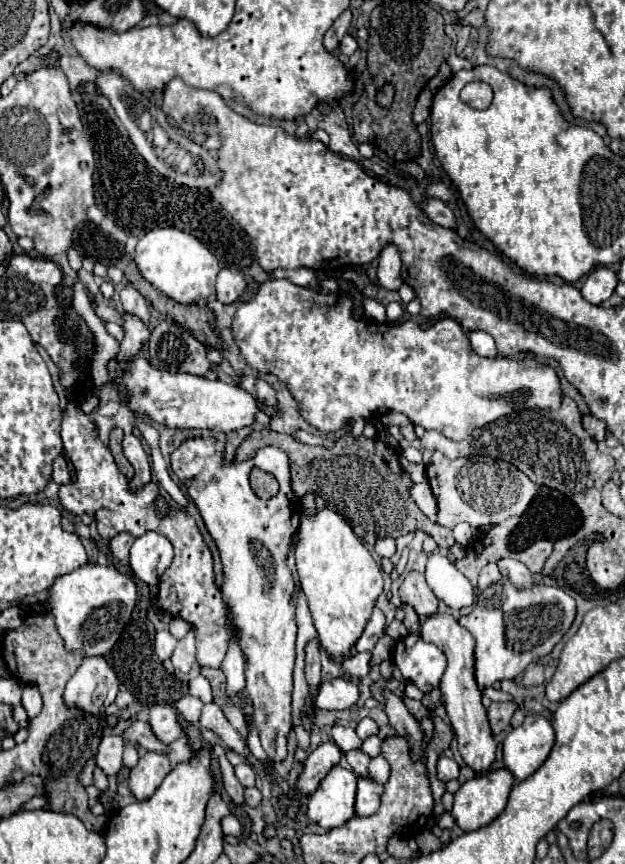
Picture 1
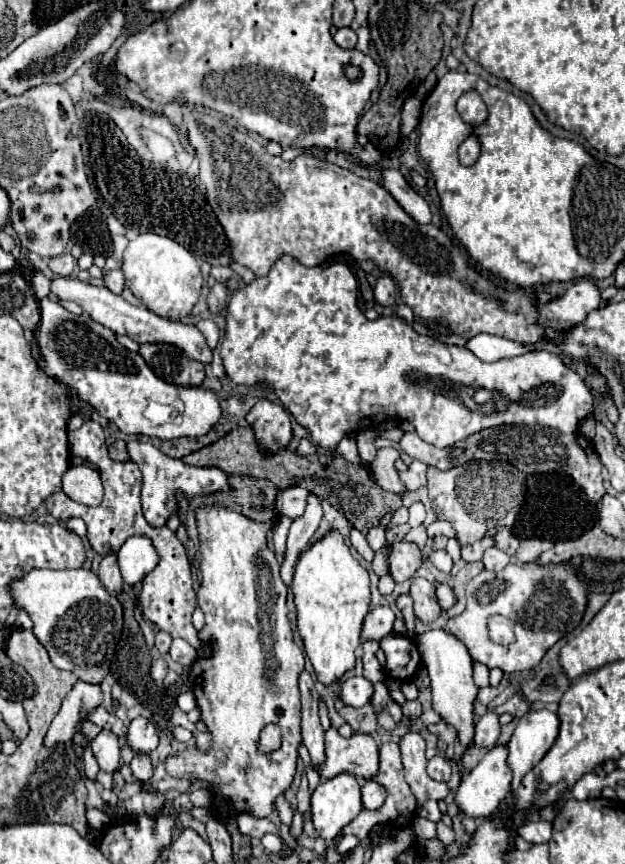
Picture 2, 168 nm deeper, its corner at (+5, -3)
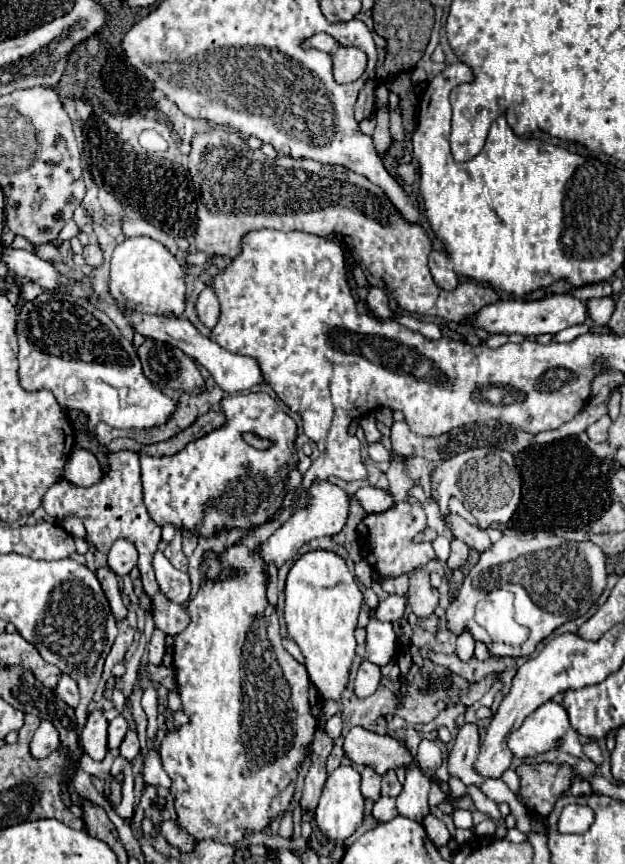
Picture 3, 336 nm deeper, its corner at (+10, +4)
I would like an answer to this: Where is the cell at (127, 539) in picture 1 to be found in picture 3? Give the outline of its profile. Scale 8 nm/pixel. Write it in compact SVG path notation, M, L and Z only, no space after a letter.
M100 568L100 570L96 570L96 576L98 576L100 584L102 584L102 590L104 590L106 598L108 598L108 604L110 604L110 610L112 610L114 618L116 620L124 620L126 614L128 614L128 610L126 610L126 606L122 602L116 574L110 568Z

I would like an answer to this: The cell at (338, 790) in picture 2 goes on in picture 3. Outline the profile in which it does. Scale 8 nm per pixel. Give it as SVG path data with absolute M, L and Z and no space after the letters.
M338 766L326 780L318 808L316 808L316 822L320 832L336 842L336 840L346 840L356 832L356 828L364 820L364 796L360 792L360 774L354 766Z

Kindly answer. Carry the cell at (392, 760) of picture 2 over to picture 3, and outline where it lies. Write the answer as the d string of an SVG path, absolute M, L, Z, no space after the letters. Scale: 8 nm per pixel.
M390 770L384 778L382 778L382 796L398 796L402 790L402 784L396 778L396 772Z

